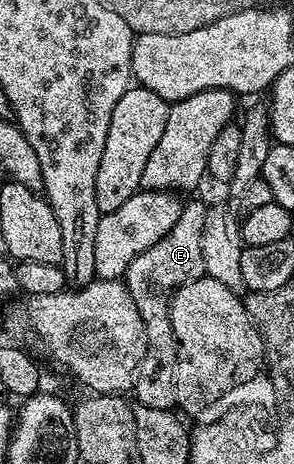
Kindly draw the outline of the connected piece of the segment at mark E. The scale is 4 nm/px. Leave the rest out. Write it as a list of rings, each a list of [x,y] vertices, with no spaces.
[[[187,199],[183,203],[182,213],[176,226],[172,226],[172,230],[168,230],[168,234],[164,234],[164,238],[160,238],[156,246],[148,246],[144,254],[135,258],[132,266],[128,266],[124,277],[126,288],[132,294],[136,308],[140,310],[140,318],[144,318],[146,335],[144,358],[140,362],[138,371],[134,373],[132,396],[137,403],[152,406],[156,410],[171,410],[178,403],[174,389],[178,343],[170,321],[170,305],[166,302],[158,304],[158,292],[173,293],[174,289],[182,284],[187,284],[190,280],[199,280],[201,276],[206,275],[203,235],[207,207],[207,201]]]

